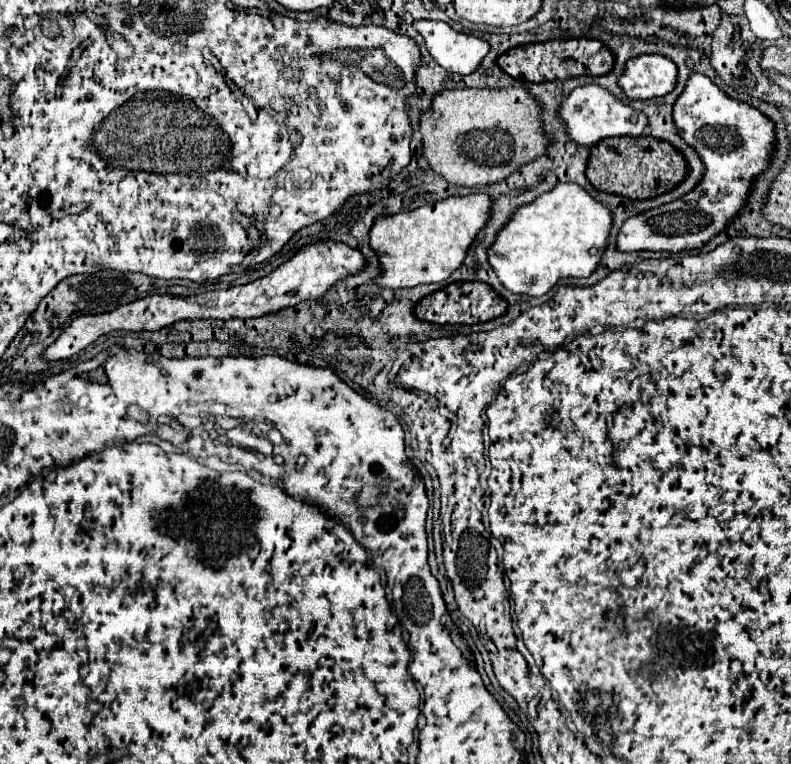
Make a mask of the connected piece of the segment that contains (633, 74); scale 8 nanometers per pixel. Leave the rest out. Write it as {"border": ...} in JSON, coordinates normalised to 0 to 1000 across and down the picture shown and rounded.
{"border":[[[808,72],[793,82],[783,111],[795,130],[838,127],[856,111],[856,85],[838,72]]]}

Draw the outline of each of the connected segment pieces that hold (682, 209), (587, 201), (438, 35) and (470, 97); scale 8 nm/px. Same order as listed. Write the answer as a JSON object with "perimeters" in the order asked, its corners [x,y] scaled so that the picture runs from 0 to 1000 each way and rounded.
{"perimeters":[[[[886,96],[874,98],[869,106],[863,124],[851,140],[851,156],[863,182],[886,203],[894,219],[891,232],[866,258],[793,287],[780,310],[785,329],[866,329],[889,323],[934,284],[954,234],[980,203],[980,161],[947,135],[922,127]]],[[[707,240],[699,250],[654,274],[621,321],[618,344],[643,381],[684,389],[707,365],[745,363],[755,352],[772,295],[775,279],[767,268],[727,240]]],[[[525,27],[522,35],[535,46],[547,77],[565,93],[593,98],[618,69],[613,51],[585,46],[560,27]]],[[[664,114],[560,119],[547,130],[545,143],[532,151],[532,177],[535,203],[542,208],[545,221],[560,229],[568,240],[585,245],[603,245],[636,237],[659,216],[684,205],[697,187],[697,182],[686,171],[684,137]]]]}

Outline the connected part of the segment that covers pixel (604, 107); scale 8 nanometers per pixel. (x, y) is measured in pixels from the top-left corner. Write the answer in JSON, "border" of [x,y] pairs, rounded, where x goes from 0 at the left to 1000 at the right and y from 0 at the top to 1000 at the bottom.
{"border":[[[752,109],[724,116],[722,124],[709,137],[709,153],[717,161],[719,179],[732,190],[745,190],[745,192],[767,179],[785,179],[785,177],[808,179],[820,166],[820,156],[815,148],[803,145],[798,137],[785,135],[767,116]]]}

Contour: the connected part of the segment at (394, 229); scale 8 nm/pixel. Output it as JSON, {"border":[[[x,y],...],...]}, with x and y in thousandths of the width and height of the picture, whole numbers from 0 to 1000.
{"border":[[[611,253],[575,255],[527,271],[517,279],[479,284],[469,297],[469,323],[479,334],[484,357],[474,368],[484,378],[512,378],[563,368],[588,339],[603,305],[616,295],[623,260]]]}

